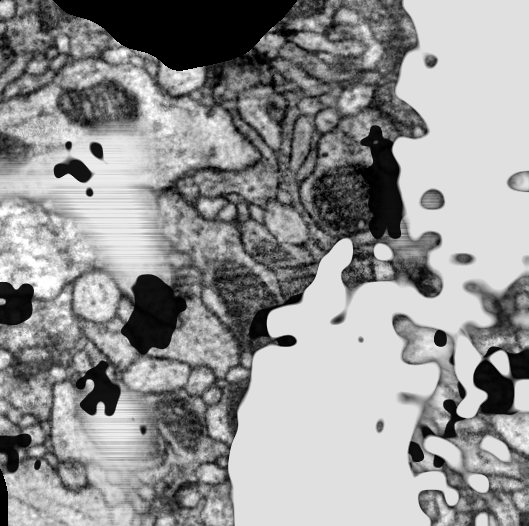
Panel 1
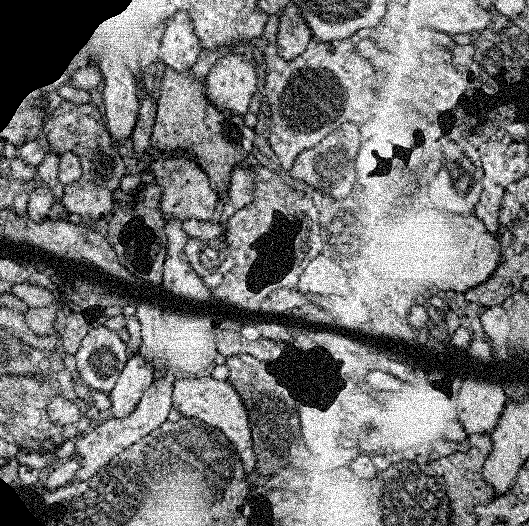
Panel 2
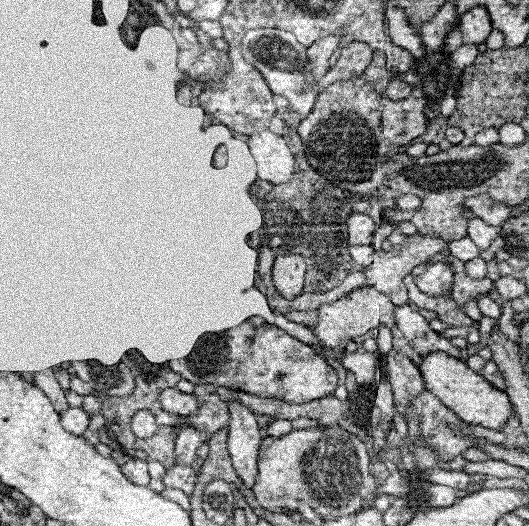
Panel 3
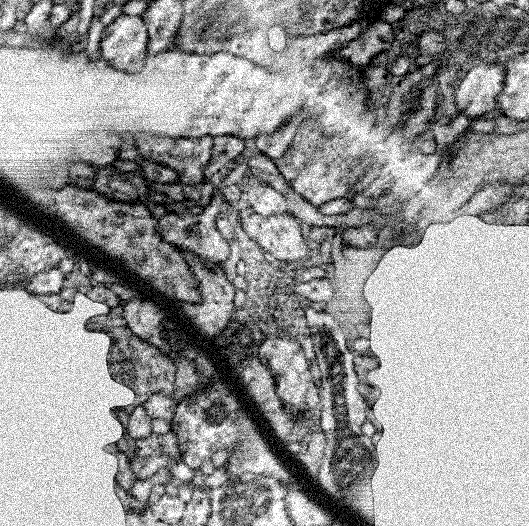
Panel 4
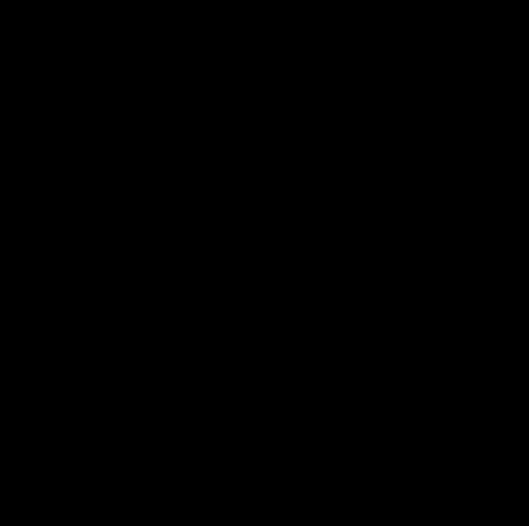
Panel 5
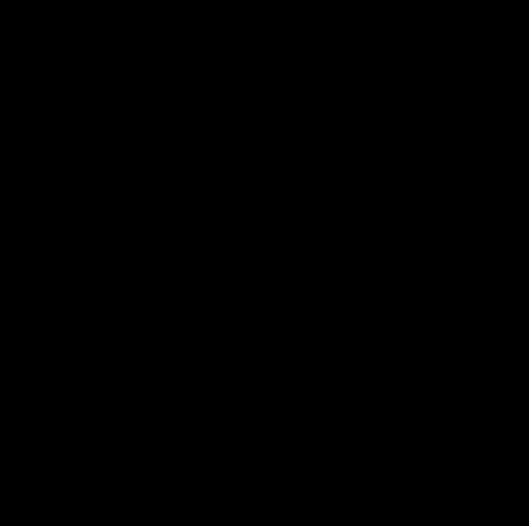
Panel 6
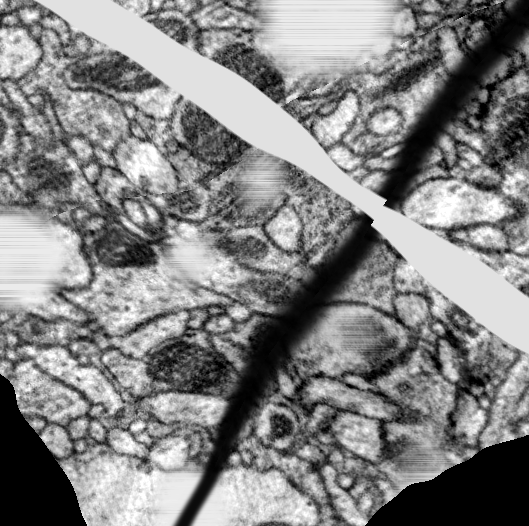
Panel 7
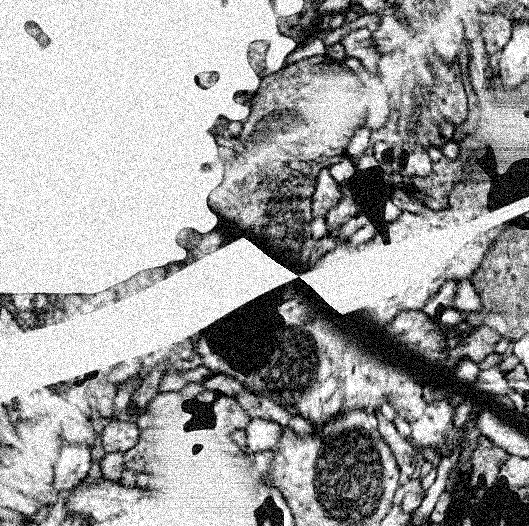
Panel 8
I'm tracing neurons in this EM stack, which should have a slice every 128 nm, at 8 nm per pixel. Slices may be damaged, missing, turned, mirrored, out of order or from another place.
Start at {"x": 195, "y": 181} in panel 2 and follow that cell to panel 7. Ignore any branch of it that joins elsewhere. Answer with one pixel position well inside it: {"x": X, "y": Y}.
{"x": 136, "y": 344}

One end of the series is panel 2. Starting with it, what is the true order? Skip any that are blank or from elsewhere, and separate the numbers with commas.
2, 7, 3, 1, 8, 4

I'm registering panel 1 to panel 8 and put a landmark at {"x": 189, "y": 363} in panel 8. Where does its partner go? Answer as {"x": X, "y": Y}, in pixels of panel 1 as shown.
{"x": 216, "y": 440}

